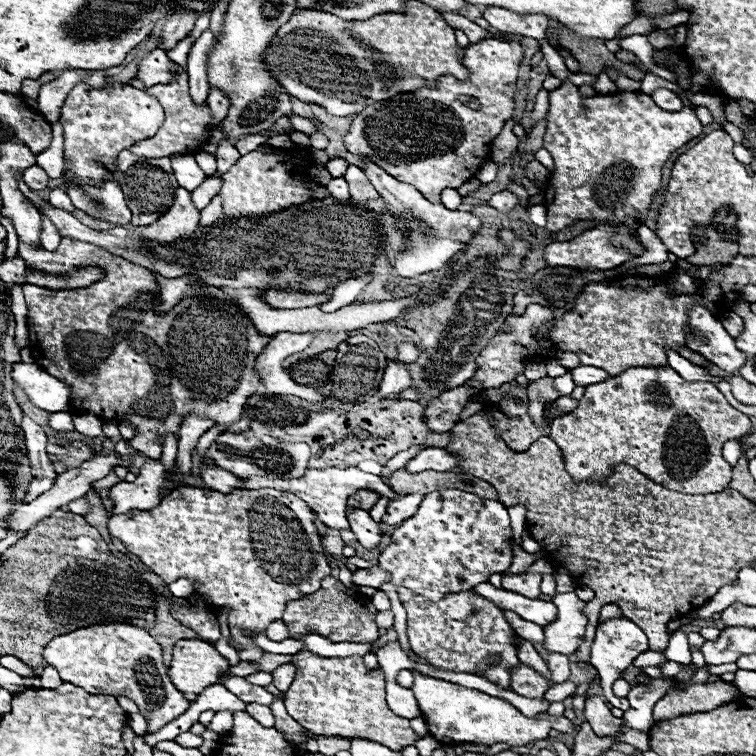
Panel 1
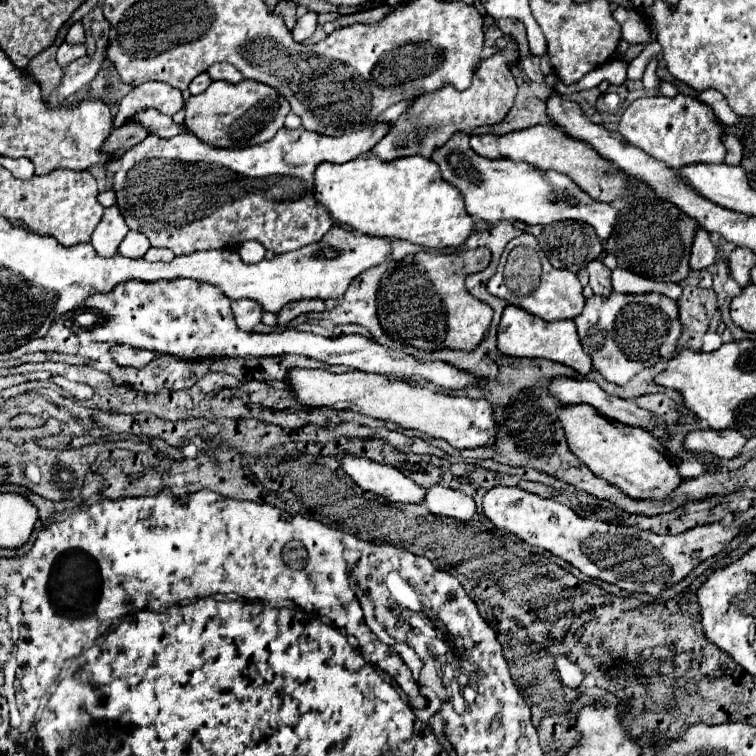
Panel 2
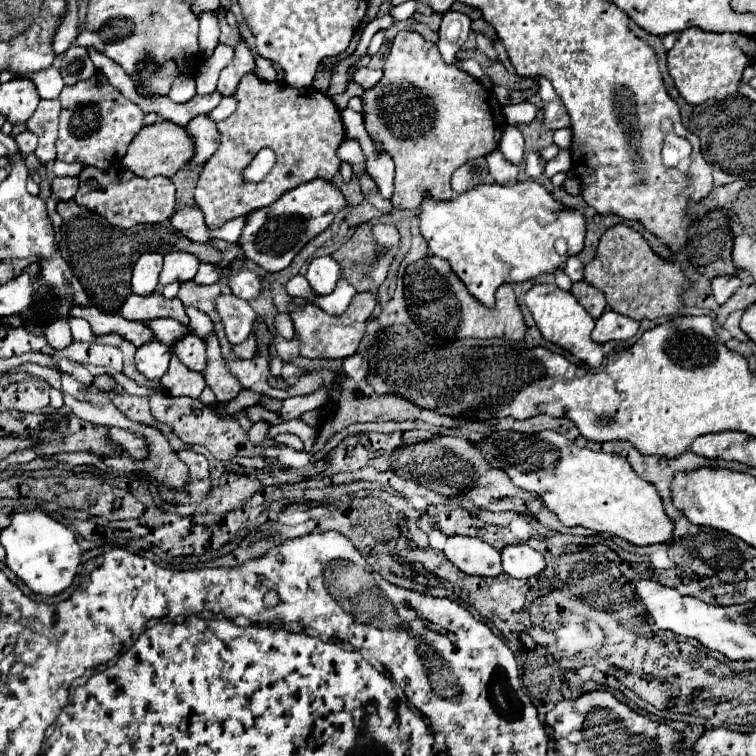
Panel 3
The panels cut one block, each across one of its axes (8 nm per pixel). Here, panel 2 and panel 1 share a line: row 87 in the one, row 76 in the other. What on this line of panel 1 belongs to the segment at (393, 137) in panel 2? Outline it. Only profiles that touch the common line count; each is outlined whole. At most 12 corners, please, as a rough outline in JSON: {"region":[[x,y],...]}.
{"region":[[520,42],[470,44],[468,80],[370,104],[344,138],[432,204],[488,160]]}

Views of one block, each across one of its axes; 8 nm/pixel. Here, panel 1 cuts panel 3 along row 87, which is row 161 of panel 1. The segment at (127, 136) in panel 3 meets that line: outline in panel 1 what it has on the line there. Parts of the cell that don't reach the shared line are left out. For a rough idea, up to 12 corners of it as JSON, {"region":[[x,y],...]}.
{"region":[[82,82],[66,98],[64,180],[118,178],[164,120],[152,96]]}

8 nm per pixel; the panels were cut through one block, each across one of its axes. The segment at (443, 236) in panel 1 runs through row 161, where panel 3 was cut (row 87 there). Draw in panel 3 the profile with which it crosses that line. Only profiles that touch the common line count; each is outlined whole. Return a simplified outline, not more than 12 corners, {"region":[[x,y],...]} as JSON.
{"region":[[362,66],[354,72],[354,82],[372,88],[382,76],[380,70]]}

